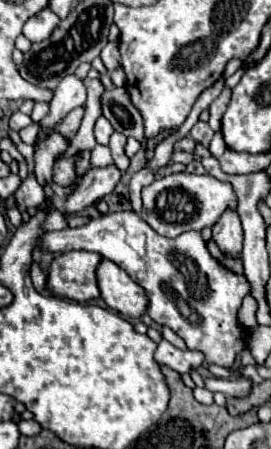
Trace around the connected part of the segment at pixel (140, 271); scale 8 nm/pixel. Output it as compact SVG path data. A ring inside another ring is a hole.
M114 212L74 230L44 232L38 236L36 248L52 254L86 250L118 264L146 290L150 300L148 316L182 336L190 350L204 352L208 364L232 366L244 346L244 332L236 320L236 312L242 298L250 292L250 284L244 276L232 274L210 256L200 232L190 230L170 240L154 232L136 212Z

